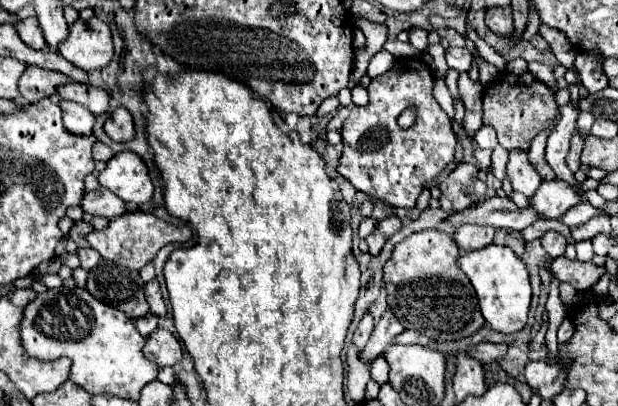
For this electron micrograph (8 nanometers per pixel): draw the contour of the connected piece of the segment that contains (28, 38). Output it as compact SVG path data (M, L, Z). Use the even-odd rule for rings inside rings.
M26 18L26 20L18 20L16 22L16 30L20 34L20 38L24 40L24 44L28 44L34 50L46 50L46 40L42 36L42 28L40 22L36 18Z

